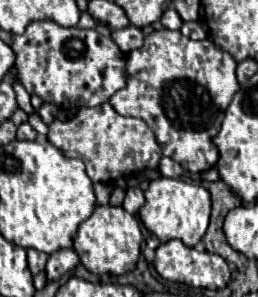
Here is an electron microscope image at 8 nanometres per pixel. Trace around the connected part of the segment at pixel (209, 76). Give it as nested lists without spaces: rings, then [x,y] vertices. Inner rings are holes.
[[[170,29],[154,31],[146,35],[144,45],[140,49],[128,53],[128,85],[120,93],[114,93],[110,103],[120,115],[144,119],[156,133],[156,139],[166,157],[174,159],[190,173],[204,173],[216,167],[220,157],[214,145],[214,137],[220,131],[224,113],[234,93],[240,89],[236,79],[236,65],[238,63],[234,61],[234,57],[228,51],[214,45],[210,39],[194,41],[190,37],[184,37],[180,31]]]

